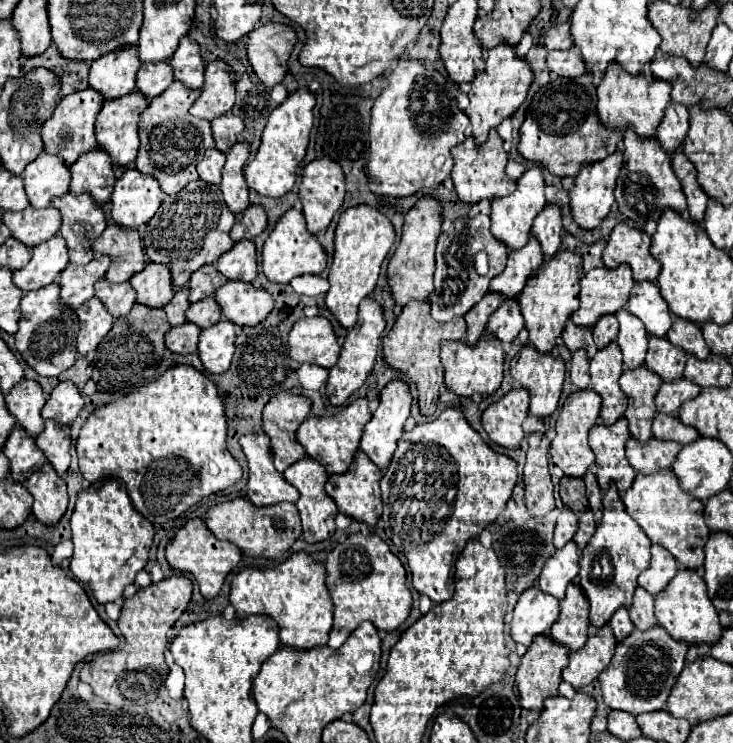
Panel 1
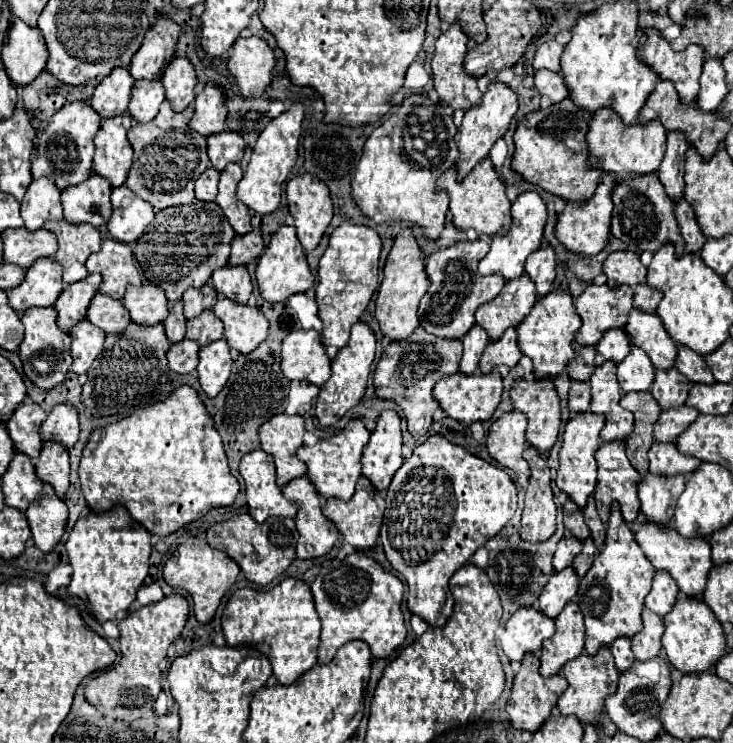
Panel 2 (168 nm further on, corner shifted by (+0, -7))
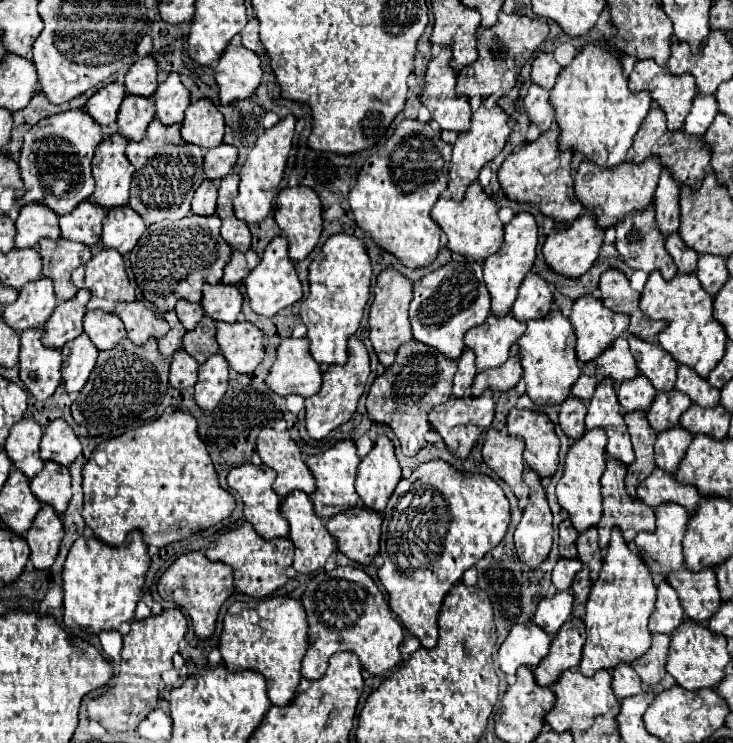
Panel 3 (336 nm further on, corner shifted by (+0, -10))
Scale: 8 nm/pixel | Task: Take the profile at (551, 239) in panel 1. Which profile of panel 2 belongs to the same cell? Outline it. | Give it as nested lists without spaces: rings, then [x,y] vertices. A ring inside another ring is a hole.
[[[543,245],[527,257],[525,263],[527,275],[537,285],[537,295],[543,297],[553,289],[555,281],[555,249],[551,245]]]

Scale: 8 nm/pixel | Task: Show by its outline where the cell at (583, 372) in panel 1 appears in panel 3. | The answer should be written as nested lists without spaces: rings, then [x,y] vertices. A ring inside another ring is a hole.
[[[569,396],[567,402],[561,404],[559,410],[559,426],[563,428],[565,436],[571,440],[577,440],[585,432],[585,414],[587,414],[587,404],[575,396]]]

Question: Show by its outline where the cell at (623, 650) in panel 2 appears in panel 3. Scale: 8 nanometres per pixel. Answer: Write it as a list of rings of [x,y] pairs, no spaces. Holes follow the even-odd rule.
[[[619,664],[619,668],[613,668],[611,676],[613,676],[611,688],[617,700],[625,700],[629,696],[637,696],[643,692],[643,682],[639,680],[631,664]]]

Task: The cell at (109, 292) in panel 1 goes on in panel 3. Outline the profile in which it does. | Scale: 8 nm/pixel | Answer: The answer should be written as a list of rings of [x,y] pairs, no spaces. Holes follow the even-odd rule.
[[[95,310],[87,312],[83,328],[97,350],[111,350],[119,344],[121,338],[125,338],[123,322],[115,314],[105,314]]]

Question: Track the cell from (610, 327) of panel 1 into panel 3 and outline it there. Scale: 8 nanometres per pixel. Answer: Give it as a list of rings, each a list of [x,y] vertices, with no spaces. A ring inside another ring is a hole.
[[[619,336],[619,340],[615,340],[615,344],[611,344],[611,348],[607,348],[607,352],[603,352],[603,356],[595,360],[595,364],[597,364],[597,382],[611,378],[615,384],[621,384],[637,376],[635,360],[631,356],[625,336]]]

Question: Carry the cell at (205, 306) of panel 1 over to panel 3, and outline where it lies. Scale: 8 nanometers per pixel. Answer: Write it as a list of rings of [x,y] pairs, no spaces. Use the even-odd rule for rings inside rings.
[[[205,316],[195,330],[187,332],[183,338],[183,350],[193,356],[199,364],[203,364],[209,356],[219,352],[219,346],[215,344],[215,322]]]

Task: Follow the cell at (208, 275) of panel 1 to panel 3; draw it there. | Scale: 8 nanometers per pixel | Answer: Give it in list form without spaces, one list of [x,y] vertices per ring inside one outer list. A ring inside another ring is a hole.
[[[179,300],[177,306],[175,306],[175,312],[177,312],[179,322],[185,326],[185,330],[193,330],[201,322],[201,318],[205,316],[199,302],[197,304],[187,304],[187,300]]]

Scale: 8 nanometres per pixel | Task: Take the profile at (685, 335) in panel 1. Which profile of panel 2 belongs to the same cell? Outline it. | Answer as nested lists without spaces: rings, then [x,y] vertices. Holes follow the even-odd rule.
[[[679,345],[677,347],[677,359],[675,367],[693,383],[715,383],[711,369],[707,369],[707,363],[703,355]]]

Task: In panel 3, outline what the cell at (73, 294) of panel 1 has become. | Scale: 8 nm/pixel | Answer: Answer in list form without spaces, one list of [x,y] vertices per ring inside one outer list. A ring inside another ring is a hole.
[[[79,290],[75,298],[59,304],[51,318],[47,320],[47,328],[43,334],[43,344],[47,348],[63,348],[69,340],[77,338],[83,334],[83,316],[85,316],[85,306],[91,300],[91,294],[85,290]]]

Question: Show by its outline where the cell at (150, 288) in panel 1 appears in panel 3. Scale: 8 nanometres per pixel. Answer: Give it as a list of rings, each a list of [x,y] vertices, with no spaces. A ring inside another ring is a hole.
[[[141,300],[119,304],[115,314],[123,320],[127,338],[137,346],[143,346],[149,338],[161,338],[169,332],[169,324]]]

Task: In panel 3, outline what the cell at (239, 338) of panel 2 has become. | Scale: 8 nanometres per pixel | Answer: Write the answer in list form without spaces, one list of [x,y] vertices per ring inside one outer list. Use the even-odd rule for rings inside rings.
[[[217,322],[215,338],[225,360],[239,374],[255,372],[263,360],[263,332],[249,322]]]

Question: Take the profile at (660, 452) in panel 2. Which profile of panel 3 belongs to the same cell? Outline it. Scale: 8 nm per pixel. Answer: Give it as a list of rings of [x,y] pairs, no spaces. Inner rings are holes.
[[[655,468],[653,474],[647,476],[647,480],[643,480],[643,484],[637,488],[637,498],[651,508],[659,508],[661,504],[679,504],[689,516],[697,512],[701,500],[695,488],[683,488],[681,484],[675,484],[675,476],[659,472],[659,468]]]

